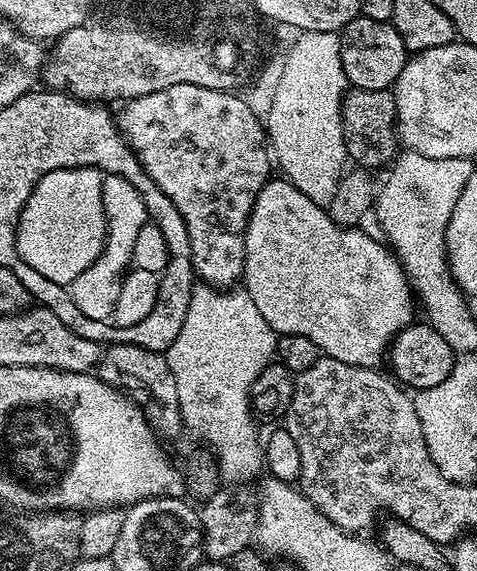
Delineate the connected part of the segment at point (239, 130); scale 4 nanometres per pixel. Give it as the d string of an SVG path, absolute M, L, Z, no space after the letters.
M191 84L168 86L159 92L127 99L123 104L126 105L123 106L122 113L117 113L116 116L118 131L122 139L129 144L130 149L137 154L139 162L148 174L148 178L152 178L152 182L156 182L156 186L160 186L160 190L164 190L164 194L168 194L168 198L172 198L172 206L176 206L176 210L180 210L180 218L184 218L184 226L188 230L190 257L194 263L197 279L203 285L219 290L233 289L237 285L234 283L239 283L242 280L242 267L246 261L246 223L250 221L250 212L254 209L254 203L260 194L260 190L272 176L272 172L270 172L272 156L268 151L268 139L263 121L257 113L249 108L241 95L230 90L217 92L211 88L192 86Z

